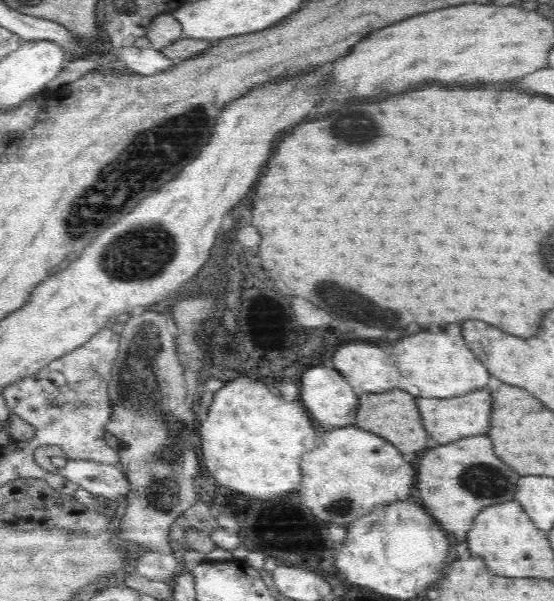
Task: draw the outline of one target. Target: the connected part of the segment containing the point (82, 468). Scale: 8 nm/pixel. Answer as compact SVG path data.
M68 459L60 462L57 473L63 480L67 477L68 483L89 490L109 505L118 499L127 502L127 495L131 491L131 484L120 465L99 463L90 459Z

